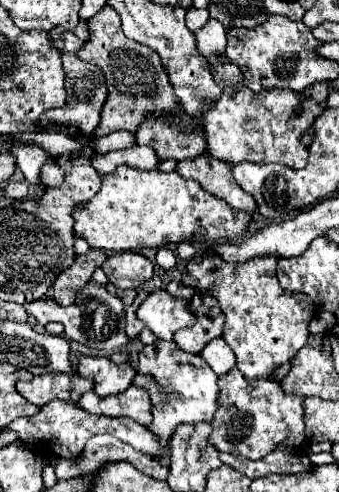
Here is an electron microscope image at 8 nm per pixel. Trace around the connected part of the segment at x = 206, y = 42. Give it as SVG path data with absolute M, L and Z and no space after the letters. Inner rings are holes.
M209 19L197 33L197 49L199 53L207 59L213 61L221 55L225 55L225 45L227 45L227 29L217 23L217 19Z

